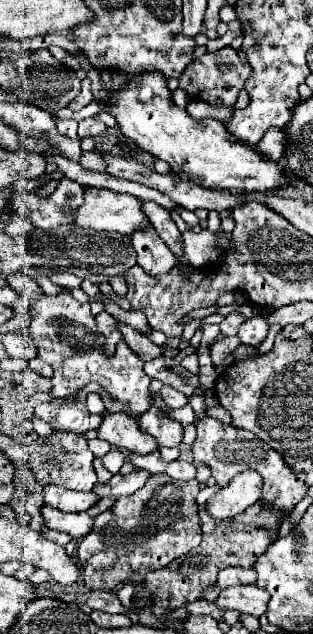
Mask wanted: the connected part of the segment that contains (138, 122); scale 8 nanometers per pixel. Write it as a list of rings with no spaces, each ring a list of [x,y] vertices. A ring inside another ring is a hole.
[[[145,72],[139,84],[129,84],[125,90],[113,92],[107,110],[117,118],[123,136],[131,138],[141,150],[165,160],[183,180],[197,182],[203,188],[247,192],[277,190],[289,184],[287,174],[277,162],[241,144],[241,140],[229,134],[221,122],[193,120],[185,110],[177,108],[171,100],[171,90],[165,86],[165,78],[157,72]]]

